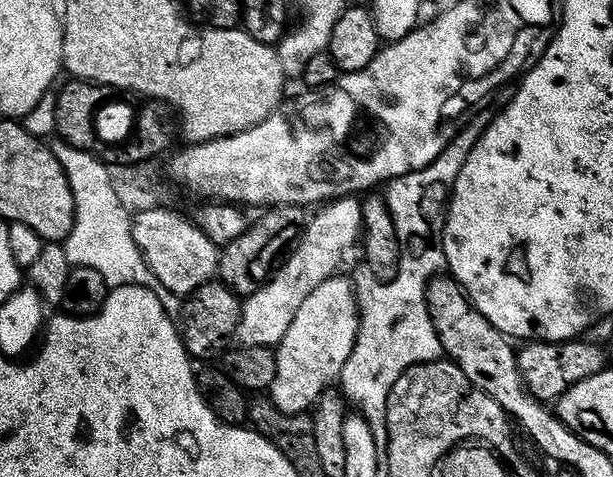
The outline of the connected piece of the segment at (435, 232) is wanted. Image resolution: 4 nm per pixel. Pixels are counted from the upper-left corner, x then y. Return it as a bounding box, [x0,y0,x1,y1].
[383,140,469,305]

